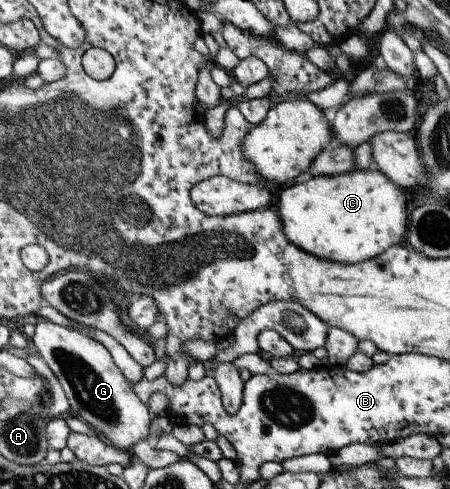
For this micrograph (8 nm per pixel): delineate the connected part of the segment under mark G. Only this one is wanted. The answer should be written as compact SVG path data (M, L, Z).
M44 319L34 325L30 341L58 379L72 415L93 428L96 436L101 436L114 448L128 452L133 442L146 438L153 416L132 392L103 344L76 329Z

